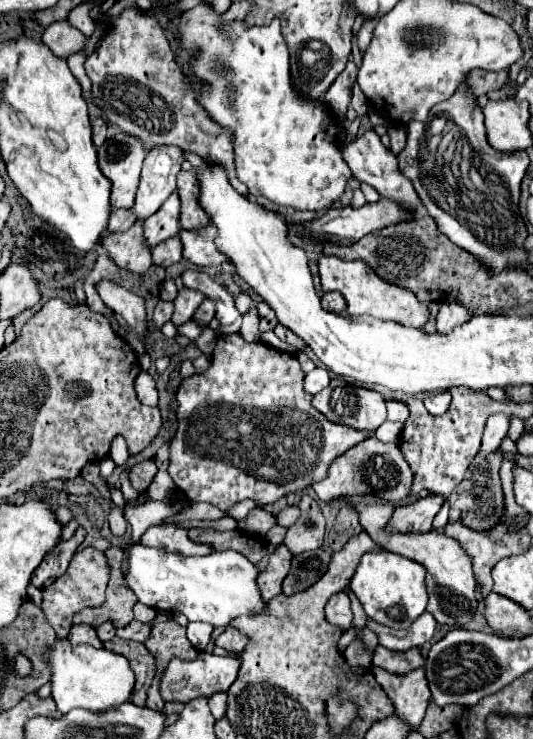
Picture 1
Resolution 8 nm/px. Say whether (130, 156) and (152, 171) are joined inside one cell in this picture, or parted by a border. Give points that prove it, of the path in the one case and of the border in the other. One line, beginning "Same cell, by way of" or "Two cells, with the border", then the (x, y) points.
Two cells, with the border (132, 208), (135, 203), (135, 196), (138, 192), (139, 180), (141, 179), (141, 172), (143, 167), (143, 160), (146, 158), (147, 150)

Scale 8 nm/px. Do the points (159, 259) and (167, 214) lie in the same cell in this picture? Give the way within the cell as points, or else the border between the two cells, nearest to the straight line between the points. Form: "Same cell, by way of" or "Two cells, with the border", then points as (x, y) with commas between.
Two cells, with the border (151, 248), (158, 246), (158, 243), (161, 243), (162, 241), (165, 241), (166, 239), (173, 237), (174, 235), (179, 235)

